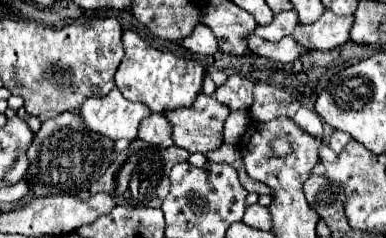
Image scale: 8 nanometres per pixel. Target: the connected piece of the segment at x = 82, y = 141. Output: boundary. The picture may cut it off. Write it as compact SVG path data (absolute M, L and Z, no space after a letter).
M62 113L42 123L28 149L28 157L30 167L24 181L34 197L80 195L82 191L88 191L112 163L114 141L106 141L106 137L98 137L96 133L86 133L86 129L82 129L82 121L78 121L78 113Z

